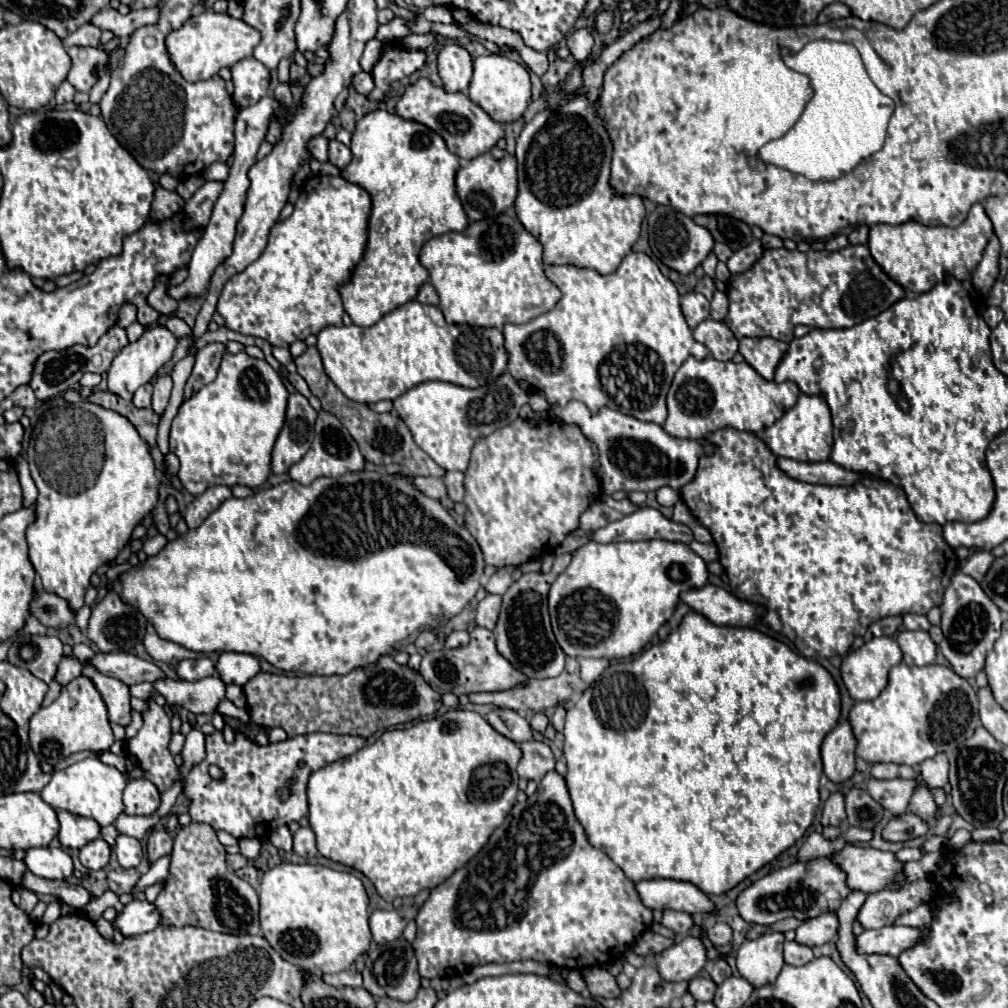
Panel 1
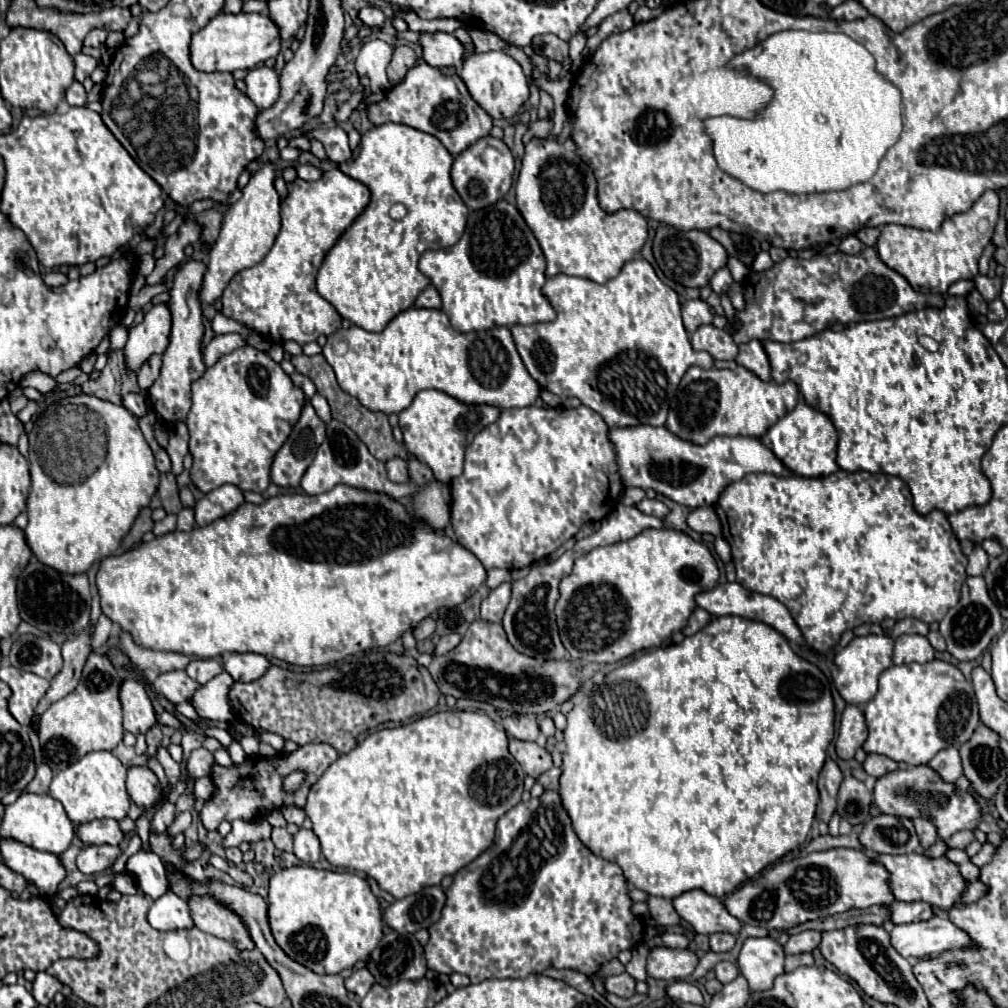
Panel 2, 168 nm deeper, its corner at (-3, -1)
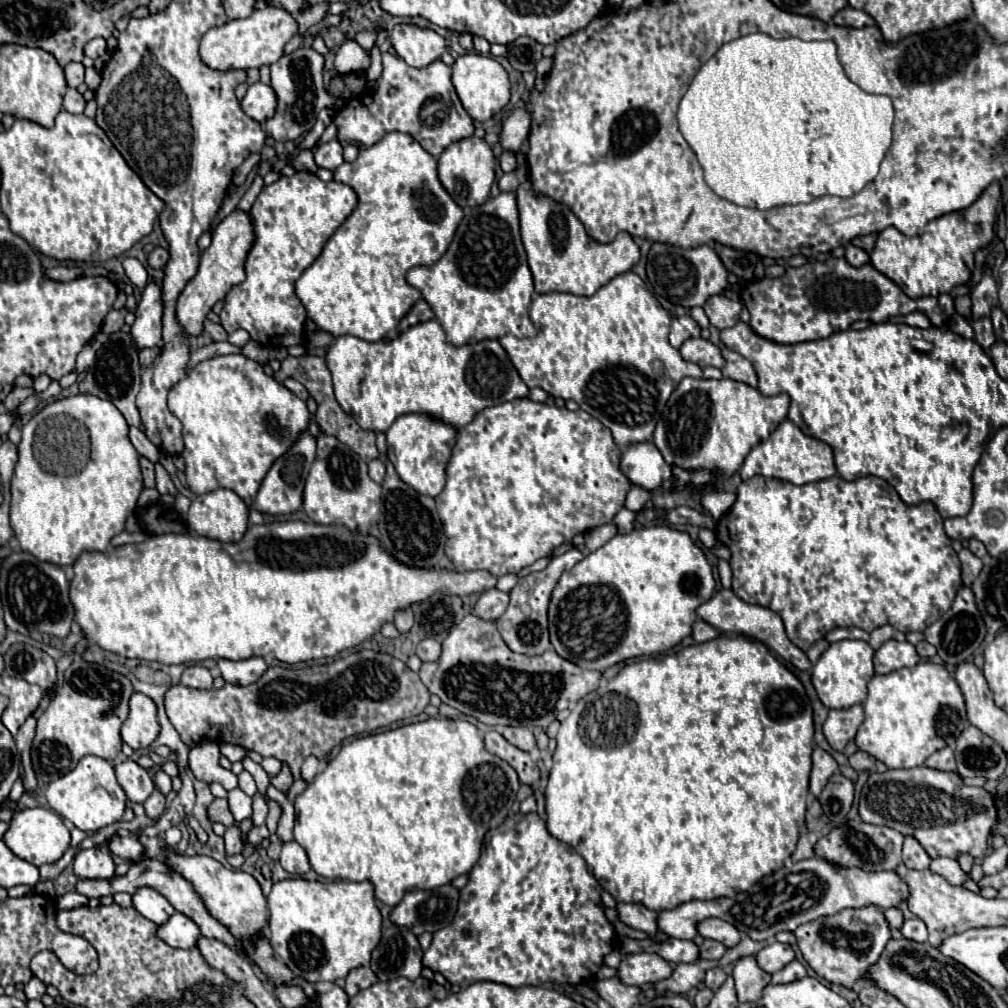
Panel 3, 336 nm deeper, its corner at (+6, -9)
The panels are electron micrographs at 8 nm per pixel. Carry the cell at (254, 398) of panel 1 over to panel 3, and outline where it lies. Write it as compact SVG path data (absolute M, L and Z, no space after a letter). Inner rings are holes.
M220 355L198 363L170 389L168 409L182 423L190 491L202 495L226 487L246 503L252 503L272 463L308 431L310 423L306 403L244 355Z

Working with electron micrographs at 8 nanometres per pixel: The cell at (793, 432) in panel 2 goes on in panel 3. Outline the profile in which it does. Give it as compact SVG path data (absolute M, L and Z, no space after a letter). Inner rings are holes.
M784 419L778 429L768 437L768 441L754 447L748 457L744 459L744 465L740 467L740 477L750 479L754 475L764 477L776 477L782 481L790 481L794 485L804 485L812 481L822 481L836 475L834 455L828 443L804 435L790 419Z

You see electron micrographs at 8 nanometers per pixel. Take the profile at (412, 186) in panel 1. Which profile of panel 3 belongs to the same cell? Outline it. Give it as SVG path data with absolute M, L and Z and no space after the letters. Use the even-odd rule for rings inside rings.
M388 133L376 145L362 149L350 167L338 167L334 171L334 179L356 191L358 205L328 239L320 257L300 275L294 293L302 301L308 319L312 319L320 331L326 331L332 337L354 335L374 343L394 331L400 319L420 299L420 291L406 283L408 269L434 265L446 253L464 213L442 187L436 171L436 159L406 133ZM414 193L422 193L422 215L414 203Z

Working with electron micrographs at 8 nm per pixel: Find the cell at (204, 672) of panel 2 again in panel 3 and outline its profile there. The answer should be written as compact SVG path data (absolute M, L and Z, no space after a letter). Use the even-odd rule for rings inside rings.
M190 665L184 669L180 683L192 689L212 689L212 675L202 665Z

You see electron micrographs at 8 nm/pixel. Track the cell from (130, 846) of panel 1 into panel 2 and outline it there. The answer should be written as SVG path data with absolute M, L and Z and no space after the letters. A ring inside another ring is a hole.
M139 849L135 855L127 859L125 867L127 867L127 873L135 877L137 887L151 899L157 899L167 891L165 867L153 851Z

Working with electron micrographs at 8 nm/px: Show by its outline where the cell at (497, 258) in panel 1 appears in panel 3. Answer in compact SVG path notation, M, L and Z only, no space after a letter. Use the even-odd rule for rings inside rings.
M516 191L500 193L476 209L466 209L454 241L442 259L430 267L410 269L406 281L422 293L422 299L446 331L448 343L456 347L470 343L470 339L484 341L500 339L502 335L534 337L538 329L528 315L534 285L520 241Z

